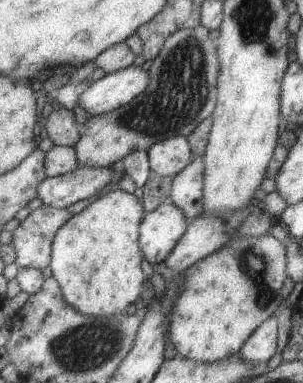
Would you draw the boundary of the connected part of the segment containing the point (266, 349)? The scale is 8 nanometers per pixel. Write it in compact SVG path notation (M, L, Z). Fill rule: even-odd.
M267 317L242 344L240 354L247 362L257 364L268 362L276 353L276 318Z

